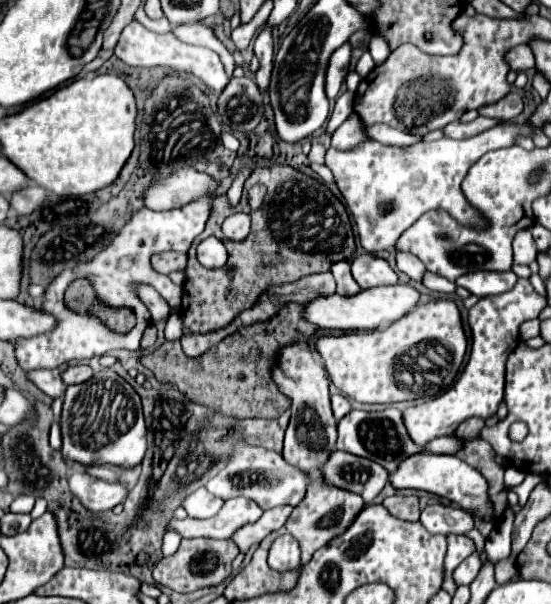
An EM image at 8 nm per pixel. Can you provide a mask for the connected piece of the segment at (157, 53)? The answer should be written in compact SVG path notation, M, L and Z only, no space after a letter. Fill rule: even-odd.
M136 19L132 23L128 23L126 29L122 29L120 41L116 45L116 57L120 61L124 61L126 65L132 65L132 67L170 67L174 71L190 73L190 75L198 77L208 89L212 89L216 93L220 93L222 85L226 85L230 81L218 53L214 53L214 51L210 51L206 47L186 45L186 43L178 41L172 33L164 33L164 35L152 33L150 29L146 29Z

